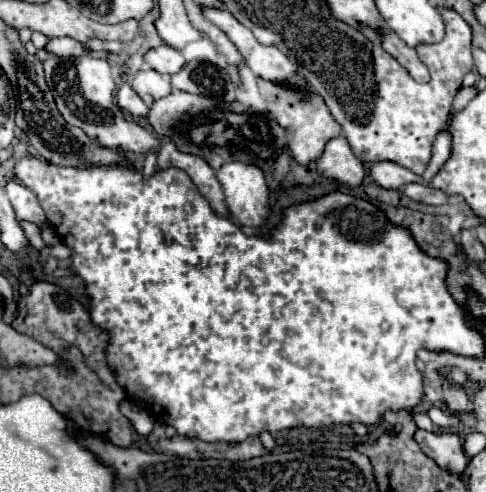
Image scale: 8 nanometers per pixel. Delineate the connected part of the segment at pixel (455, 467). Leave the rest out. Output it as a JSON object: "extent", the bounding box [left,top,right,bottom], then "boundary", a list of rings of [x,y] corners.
{"extent":[416,429,466,475],"boundary":[[[418,429],[416,441],[428,457],[432,457],[432,459],[436,459],[436,463],[440,463],[440,467],[452,471],[454,475],[462,475],[462,471],[466,467],[466,455],[464,455],[458,435],[430,433],[430,431]]]}

